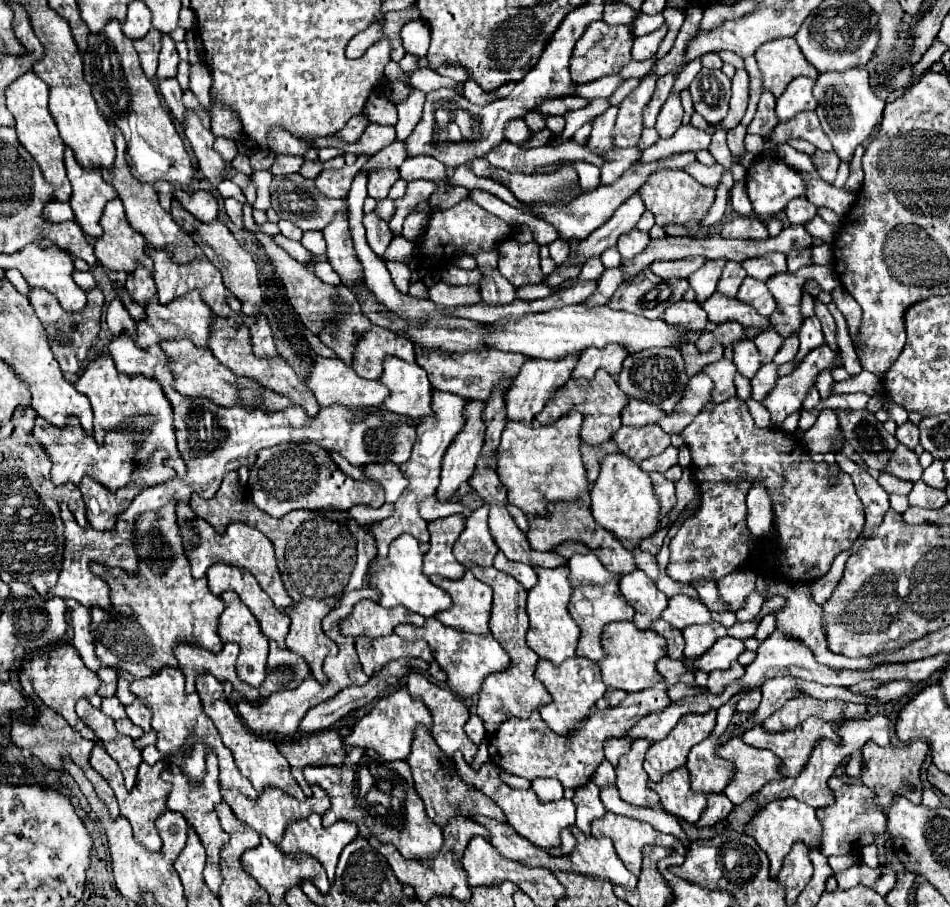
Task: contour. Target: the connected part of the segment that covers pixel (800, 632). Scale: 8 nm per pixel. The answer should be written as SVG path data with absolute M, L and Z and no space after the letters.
M762 576L762 584L756 584L756 592L764 598L770 600L772 596L782 596L786 600L782 610L772 612L776 616L776 628L780 628L780 632L788 632L788 636L796 636L796 640L804 640L804 644L808 644L808 648L812 648L812 654L816 656L816 662L826 664L830 668L838 668L838 670L866 670L866 668L874 668L876 664L872 664L868 658L864 660L852 660L846 656L838 656L834 652L828 650L826 646L826 638L824 638L824 630L822 630L822 608L818 604L814 604L814 600L810 598L810 590L806 584L790 584L788 580L776 580L776 578L766 578Z

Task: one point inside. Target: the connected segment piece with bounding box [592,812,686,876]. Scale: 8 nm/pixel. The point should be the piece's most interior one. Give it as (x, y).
(629, 836)

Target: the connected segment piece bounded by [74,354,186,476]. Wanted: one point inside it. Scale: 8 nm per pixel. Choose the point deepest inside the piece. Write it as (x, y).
(115, 397)

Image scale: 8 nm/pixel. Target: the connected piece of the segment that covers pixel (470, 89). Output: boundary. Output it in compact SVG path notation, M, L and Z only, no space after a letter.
M470 80L470 82L466 82L466 84L464 84L464 98L466 98L466 100L470 100L472 104L486 106L486 104L490 104L490 102L498 100L498 98L500 98L500 94L498 94L498 90L484 92L480 86L476 86L476 82L474 82L474 80Z

